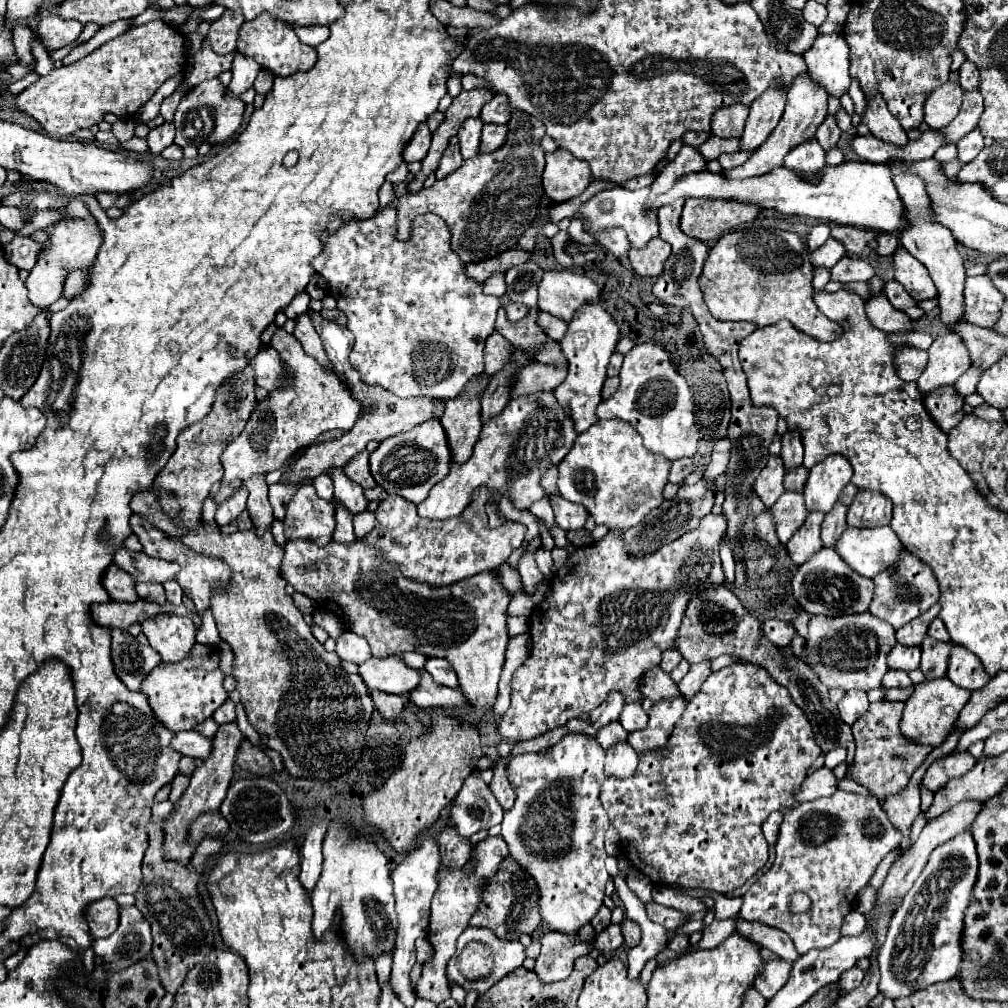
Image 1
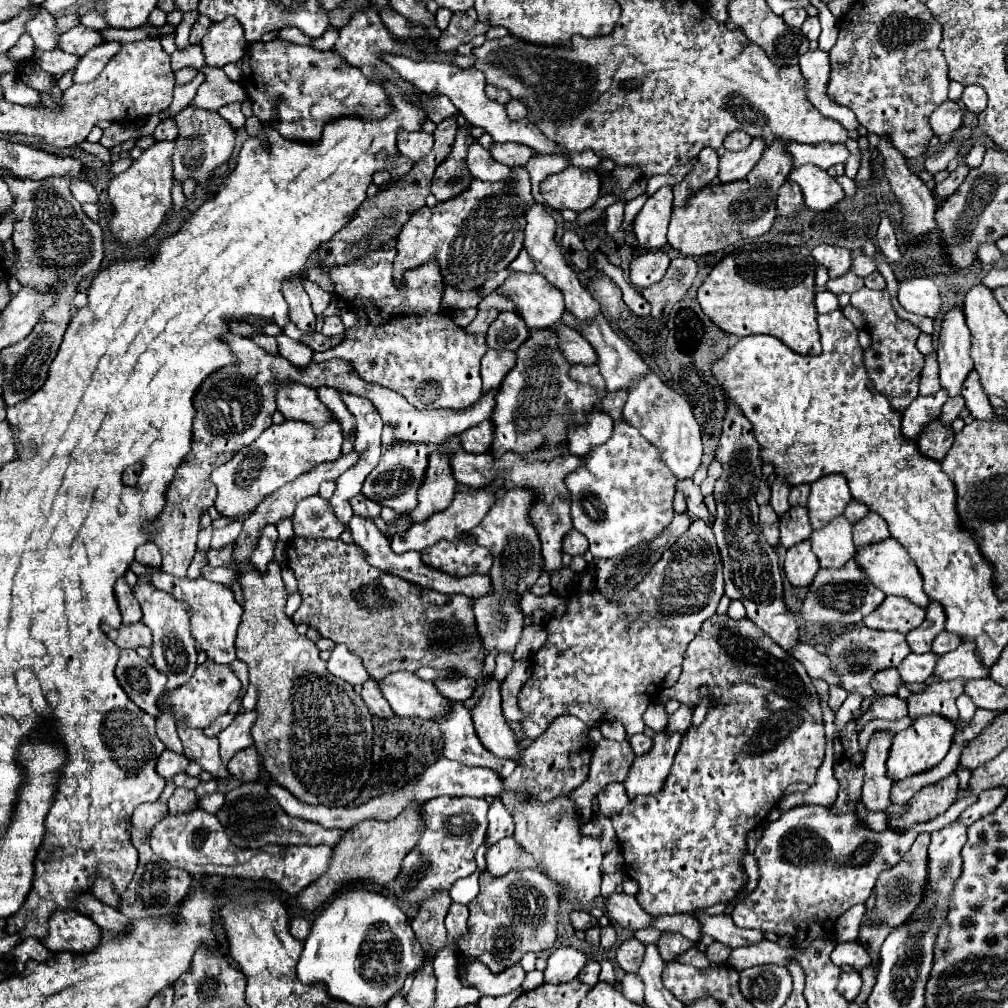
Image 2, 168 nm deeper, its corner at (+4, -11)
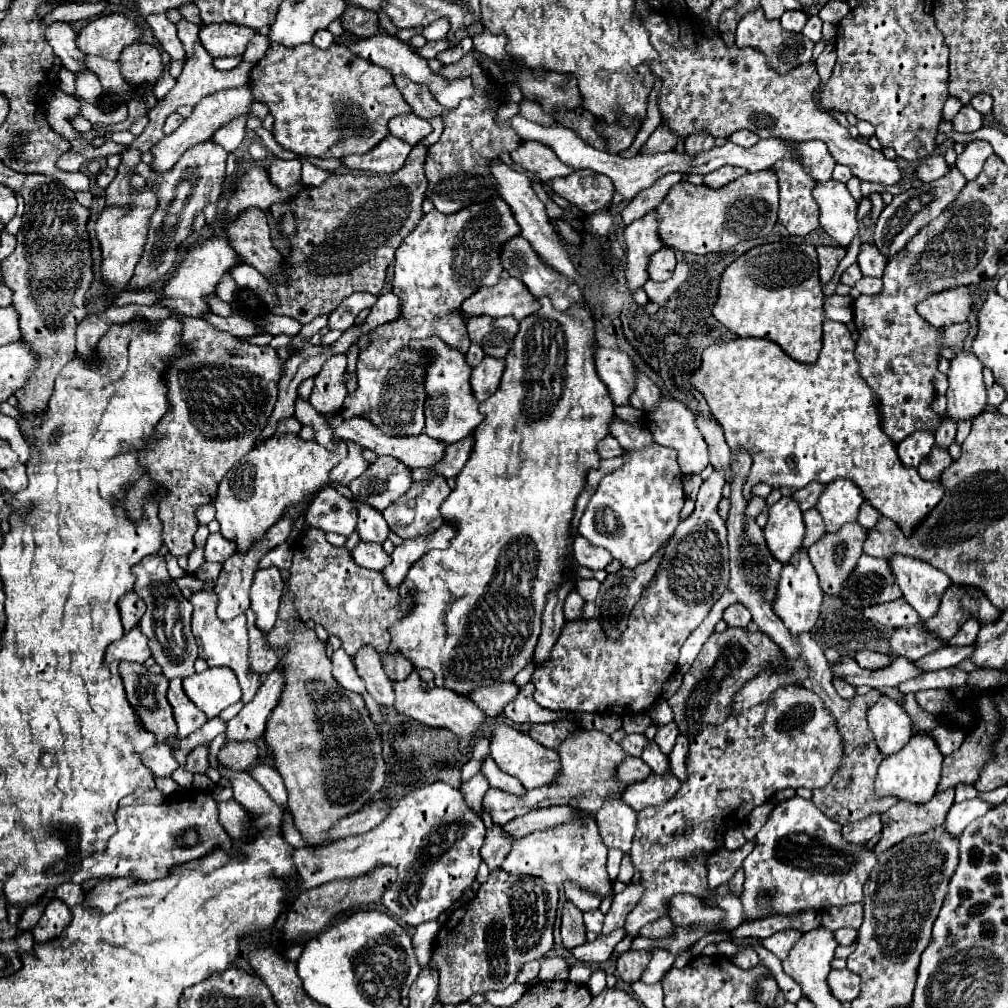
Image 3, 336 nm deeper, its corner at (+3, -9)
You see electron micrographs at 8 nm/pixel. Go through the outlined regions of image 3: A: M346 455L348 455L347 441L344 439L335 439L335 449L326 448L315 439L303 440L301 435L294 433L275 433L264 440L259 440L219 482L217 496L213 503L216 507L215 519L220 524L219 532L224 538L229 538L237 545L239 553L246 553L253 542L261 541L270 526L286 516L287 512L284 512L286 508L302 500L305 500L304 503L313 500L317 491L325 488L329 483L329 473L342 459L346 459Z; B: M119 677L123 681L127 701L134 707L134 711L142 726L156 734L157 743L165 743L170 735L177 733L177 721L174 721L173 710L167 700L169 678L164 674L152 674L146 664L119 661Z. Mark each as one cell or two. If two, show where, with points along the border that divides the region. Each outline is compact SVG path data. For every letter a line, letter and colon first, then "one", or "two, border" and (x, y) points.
A: one
B: one

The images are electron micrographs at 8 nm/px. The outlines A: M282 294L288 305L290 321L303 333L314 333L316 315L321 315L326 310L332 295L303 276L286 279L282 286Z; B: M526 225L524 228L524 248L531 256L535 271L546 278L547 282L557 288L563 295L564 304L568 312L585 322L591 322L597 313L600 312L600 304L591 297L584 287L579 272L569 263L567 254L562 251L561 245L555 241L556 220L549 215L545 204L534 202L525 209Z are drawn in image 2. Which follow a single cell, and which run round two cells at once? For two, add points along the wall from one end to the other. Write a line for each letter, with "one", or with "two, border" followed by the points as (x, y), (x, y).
A: two, border (304, 279), (302, 284), (310, 300), (310, 308), (315, 315)
B: one

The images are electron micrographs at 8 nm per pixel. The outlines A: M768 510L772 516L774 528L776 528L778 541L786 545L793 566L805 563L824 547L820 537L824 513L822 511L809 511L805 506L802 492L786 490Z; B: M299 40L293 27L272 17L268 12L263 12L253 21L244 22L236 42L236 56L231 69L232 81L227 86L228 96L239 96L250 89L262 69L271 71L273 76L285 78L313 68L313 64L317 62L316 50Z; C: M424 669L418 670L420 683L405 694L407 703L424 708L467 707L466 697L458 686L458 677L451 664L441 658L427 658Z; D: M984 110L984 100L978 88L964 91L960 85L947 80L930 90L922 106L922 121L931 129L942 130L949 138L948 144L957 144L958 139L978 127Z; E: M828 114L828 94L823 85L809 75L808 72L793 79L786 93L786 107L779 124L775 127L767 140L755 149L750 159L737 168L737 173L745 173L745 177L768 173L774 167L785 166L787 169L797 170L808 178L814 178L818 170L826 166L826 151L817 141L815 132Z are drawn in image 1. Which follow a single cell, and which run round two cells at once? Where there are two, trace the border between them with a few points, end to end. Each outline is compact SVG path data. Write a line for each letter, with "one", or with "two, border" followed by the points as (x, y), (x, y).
A: two, border (810, 511), (804, 521), (786, 541), (786, 544)
B: two, border (236, 52), (238, 51), (245, 56), (253, 58), (262, 68)
C: two, border (424, 669), (435, 681), (445, 686), (458, 687)
D: two, border (964, 91), (957, 114), (944, 127), (944, 130)
E: two, border (814, 137), (812, 136), (794, 145), (784, 155), (784, 165)

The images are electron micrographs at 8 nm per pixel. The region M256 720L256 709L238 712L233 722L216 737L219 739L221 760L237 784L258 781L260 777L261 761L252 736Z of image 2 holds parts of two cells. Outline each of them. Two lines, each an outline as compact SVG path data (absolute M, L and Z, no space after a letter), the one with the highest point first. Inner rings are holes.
M257 710L238 712L234 715L233 722L225 728L219 735L219 753L221 760L225 765L231 760L231 757L240 750L245 750L254 745L252 736L252 726L257 720Z
M254 745L236 752L227 763L227 769L237 784L258 781L260 768L260 756Z

